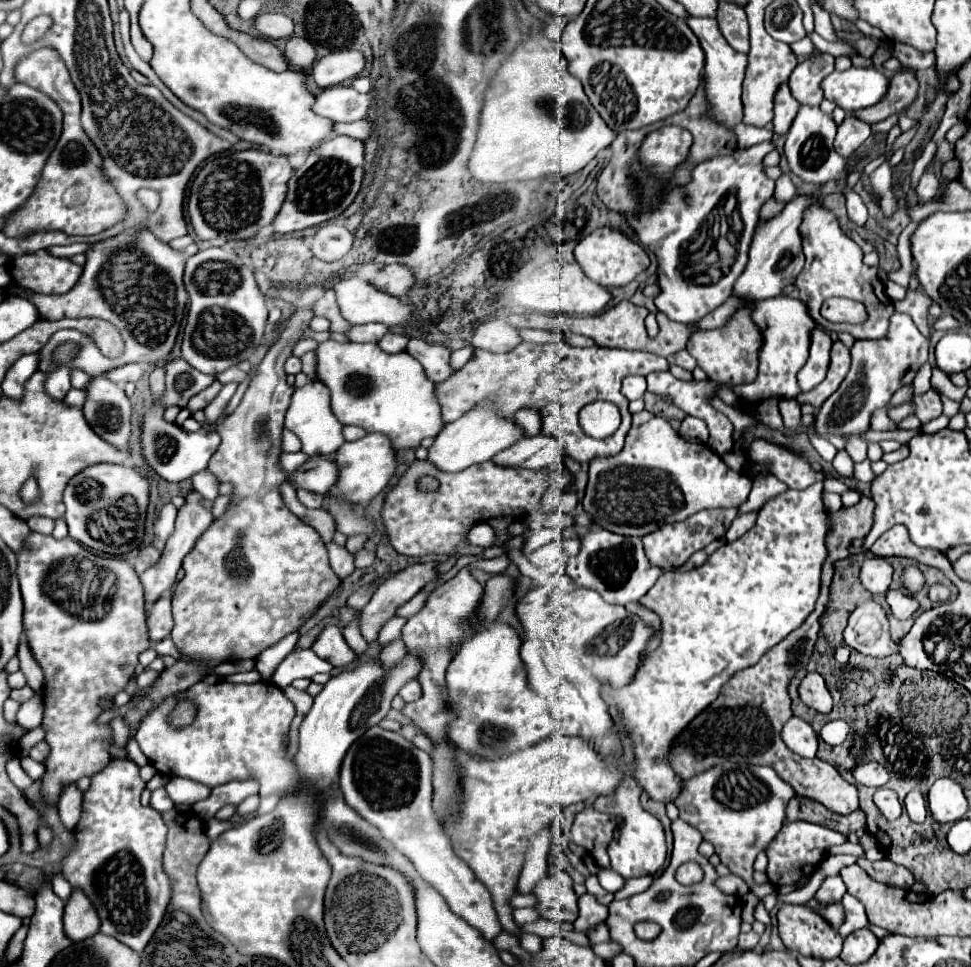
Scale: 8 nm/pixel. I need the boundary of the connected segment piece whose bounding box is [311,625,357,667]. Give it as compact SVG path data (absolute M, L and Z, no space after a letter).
M329 625L323 629L323 633L317 637L317 641L311 647L321 659L329 661L333 667L347 667L351 661L357 659L357 655L349 649L345 643L341 629L335 625Z

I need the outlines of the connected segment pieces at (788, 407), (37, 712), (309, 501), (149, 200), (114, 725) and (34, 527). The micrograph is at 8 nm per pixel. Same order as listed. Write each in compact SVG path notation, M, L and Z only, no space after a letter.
M781 399L781 401L779 401L779 410L787 429L801 429L801 431L807 431L807 429L803 429L803 425L801 425L801 405L799 405L795 399Z
M35 695L27 703L22 703L16 715L16 720L25 731L31 731L41 725L43 719L43 701Z
M297 489L297 497L309 509L319 509L319 507L323 507L323 501L325 501L325 495L317 495L317 493L311 493L305 489Z
M139 189L137 197L141 199L141 203L143 203L149 211L155 211L157 205L159 205L159 195L157 195L157 191L153 191L153 189Z
M113 719L111 721L111 729L113 729L113 737L115 737L115 745L117 747L125 747L127 739L129 739L129 727L125 725L123 719Z
M31 517L31 519L27 519L27 525L31 531L41 533L41 535L51 535L51 531L55 527L53 519L47 519L47 517Z

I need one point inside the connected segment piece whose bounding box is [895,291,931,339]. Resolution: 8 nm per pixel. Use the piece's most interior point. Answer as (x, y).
(916, 304)

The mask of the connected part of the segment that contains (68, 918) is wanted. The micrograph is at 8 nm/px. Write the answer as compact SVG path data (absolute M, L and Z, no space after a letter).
M73 889L71 897L67 899L63 923L71 941L85 939L99 931L101 923L97 919L97 911L93 911L93 903L89 903L89 897L85 897L81 889Z

